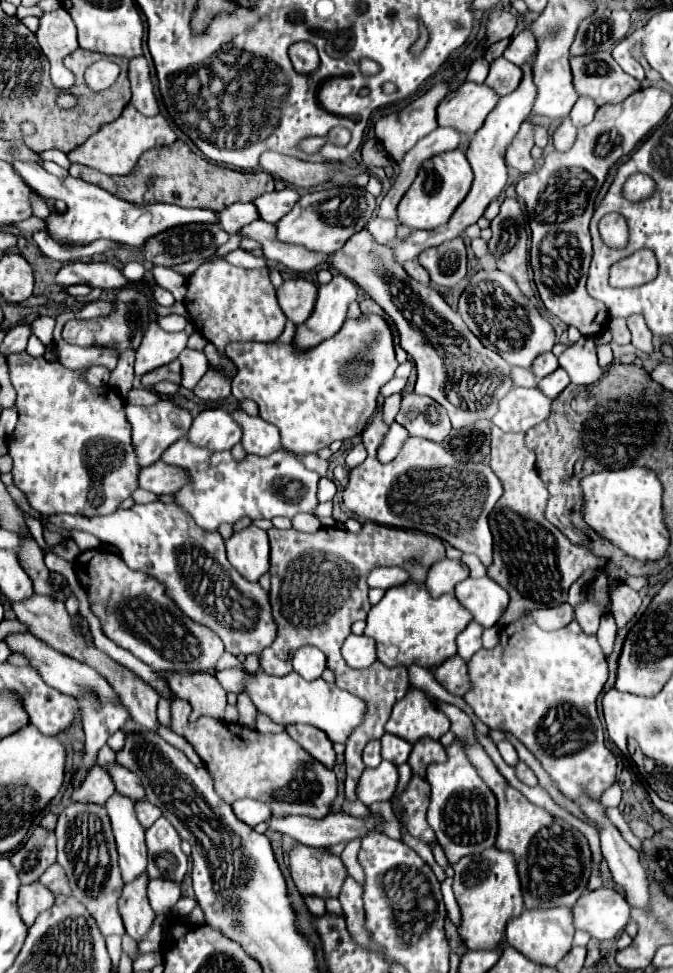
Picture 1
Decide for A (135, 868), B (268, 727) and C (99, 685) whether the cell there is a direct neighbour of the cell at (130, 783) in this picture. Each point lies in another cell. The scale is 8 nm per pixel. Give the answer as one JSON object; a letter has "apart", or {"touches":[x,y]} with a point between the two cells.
{"A":{"touches":[126,796]},"B":"apart","C":"apart"}

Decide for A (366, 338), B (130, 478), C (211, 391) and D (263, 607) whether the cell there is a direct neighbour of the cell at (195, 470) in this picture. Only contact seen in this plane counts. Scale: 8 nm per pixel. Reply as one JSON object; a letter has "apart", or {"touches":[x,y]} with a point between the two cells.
{"A":{"touches":[289,451]},"B":"apart","C":"apart","D":{"touches":[193,519]}}

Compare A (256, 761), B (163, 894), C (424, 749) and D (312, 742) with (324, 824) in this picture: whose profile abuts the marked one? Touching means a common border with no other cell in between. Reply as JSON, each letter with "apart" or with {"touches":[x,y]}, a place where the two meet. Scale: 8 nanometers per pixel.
{"A":{"touches":[303,815]},"B":"apart","C":"apart","D":"apart"}

